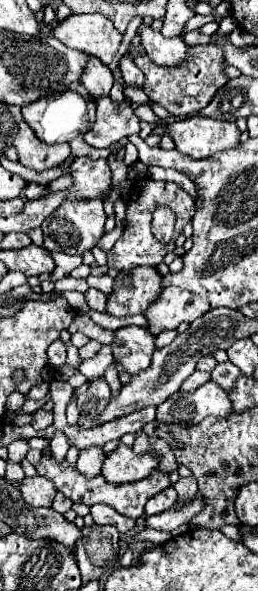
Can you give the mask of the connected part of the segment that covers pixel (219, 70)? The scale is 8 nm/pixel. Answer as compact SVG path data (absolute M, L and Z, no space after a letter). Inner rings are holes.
M196 45L192 47L192 63L188 67L156 67L146 55L138 55L134 63L144 73L144 93L154 101L160 103L170 115L188 115L200 111L204 105L212 101L212 95L218 91L220 85L228 81L224 75L224 53L216 45Z

